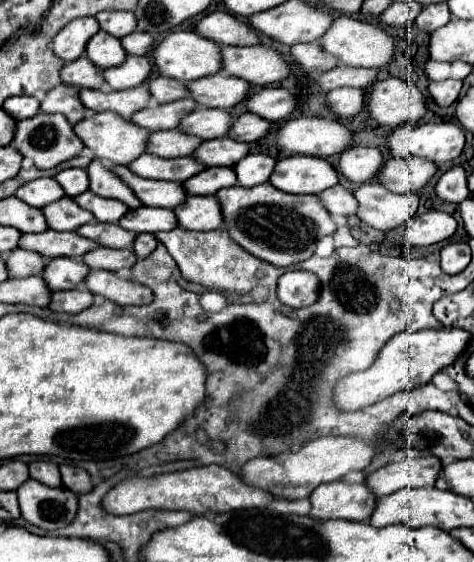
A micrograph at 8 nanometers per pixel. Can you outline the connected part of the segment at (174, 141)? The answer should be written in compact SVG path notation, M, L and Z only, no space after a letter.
M174 128L174 130L150 132L146 152L158 154L162 158L178 158L178 156L190 156L200 144L202 144L200 138L190 138L188 134L182 134L182 130Z

